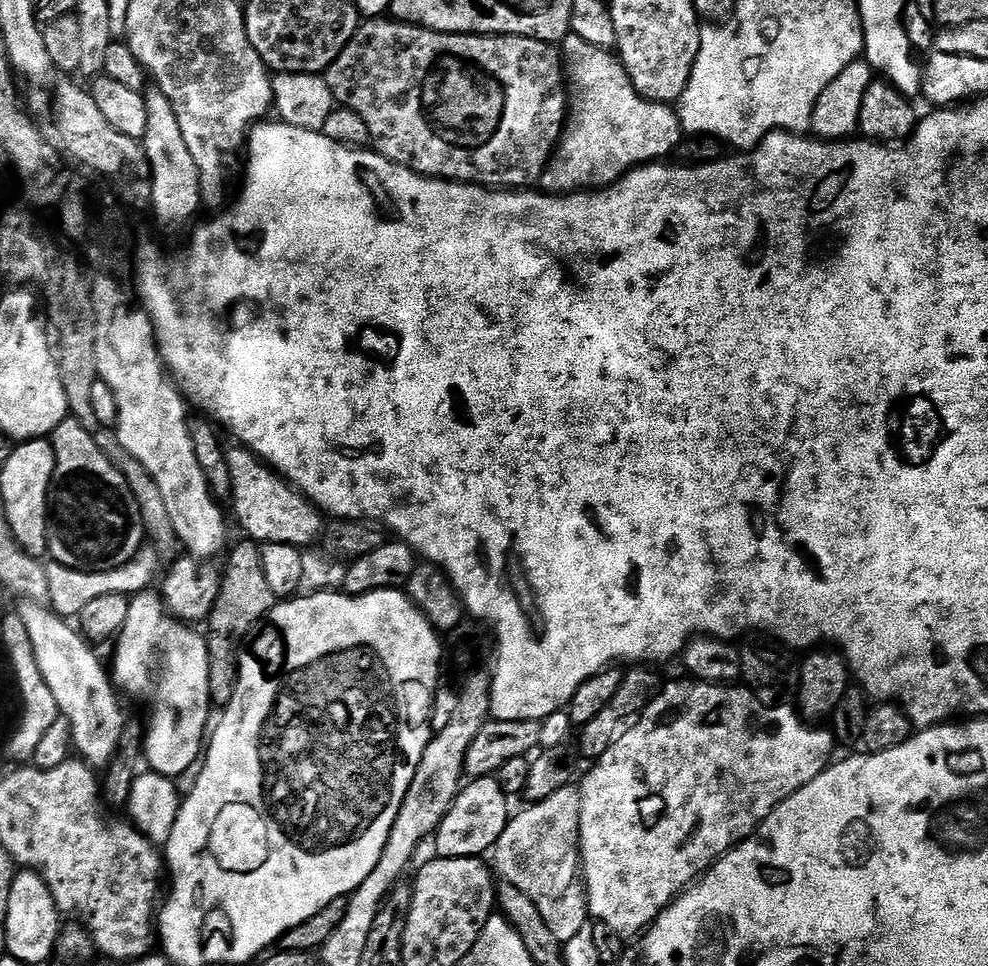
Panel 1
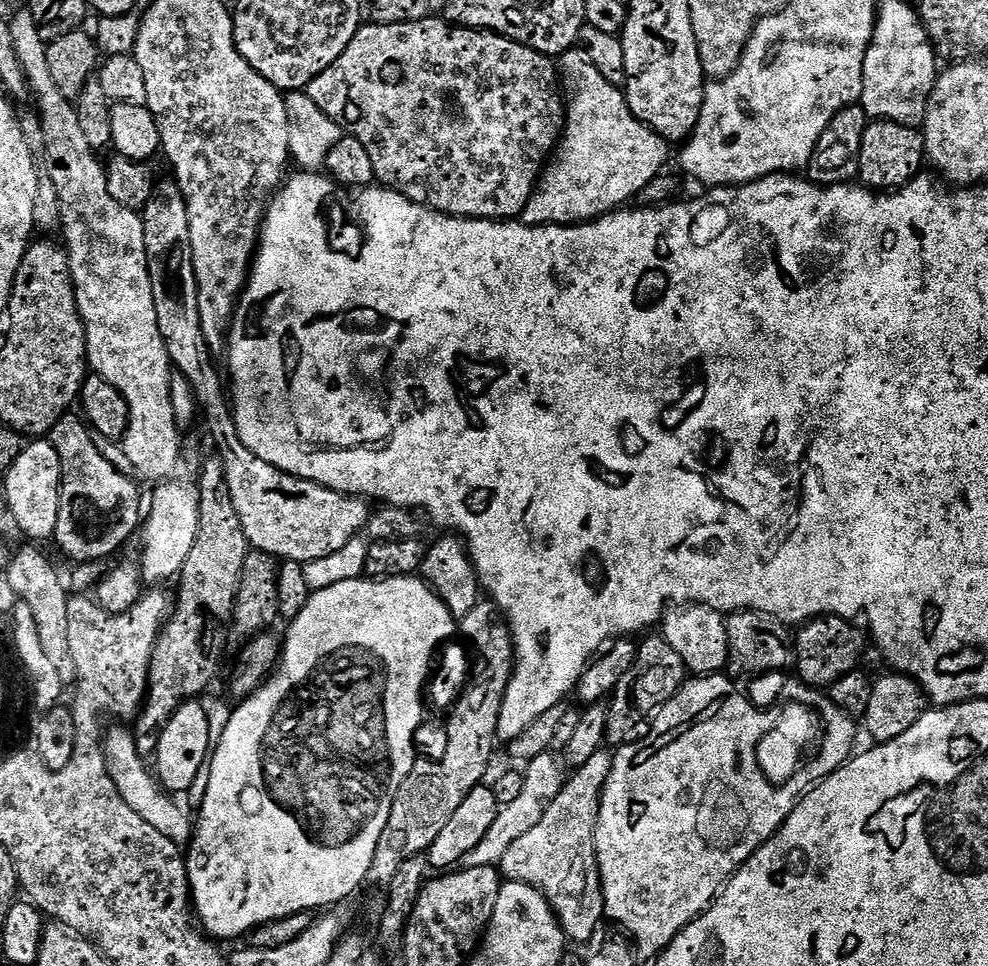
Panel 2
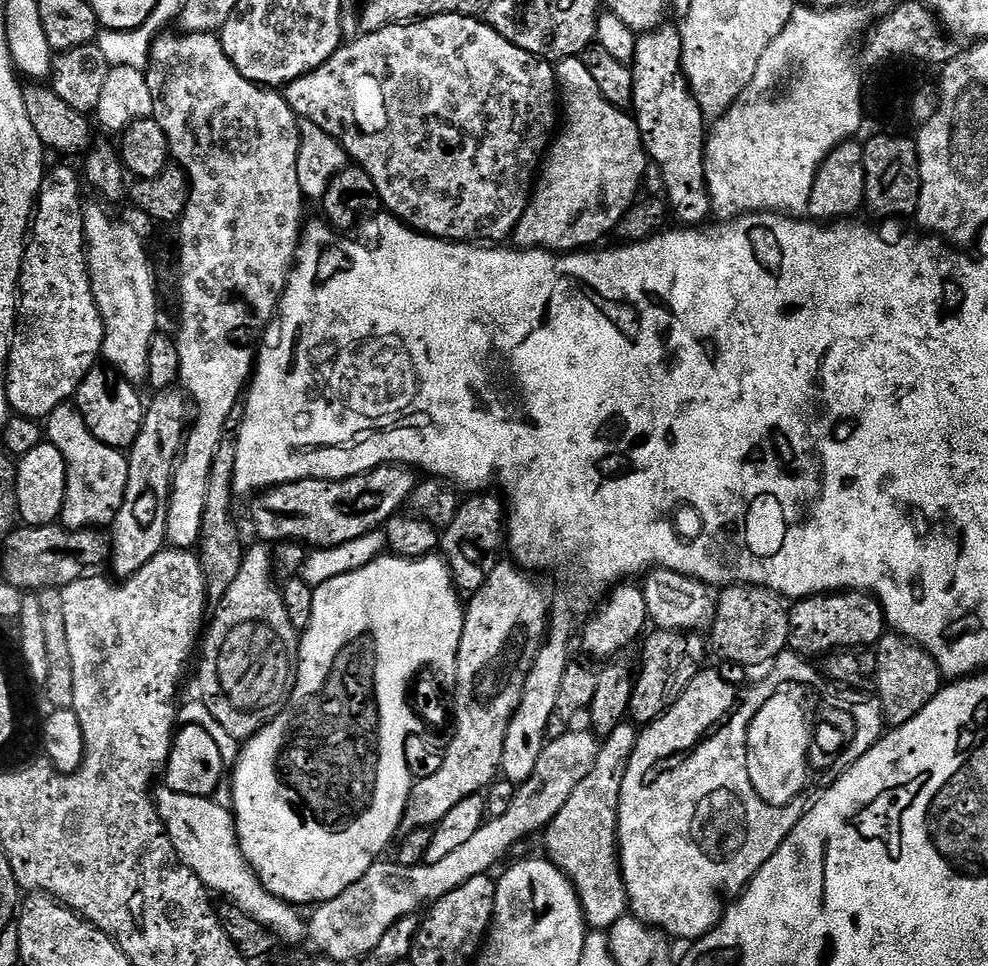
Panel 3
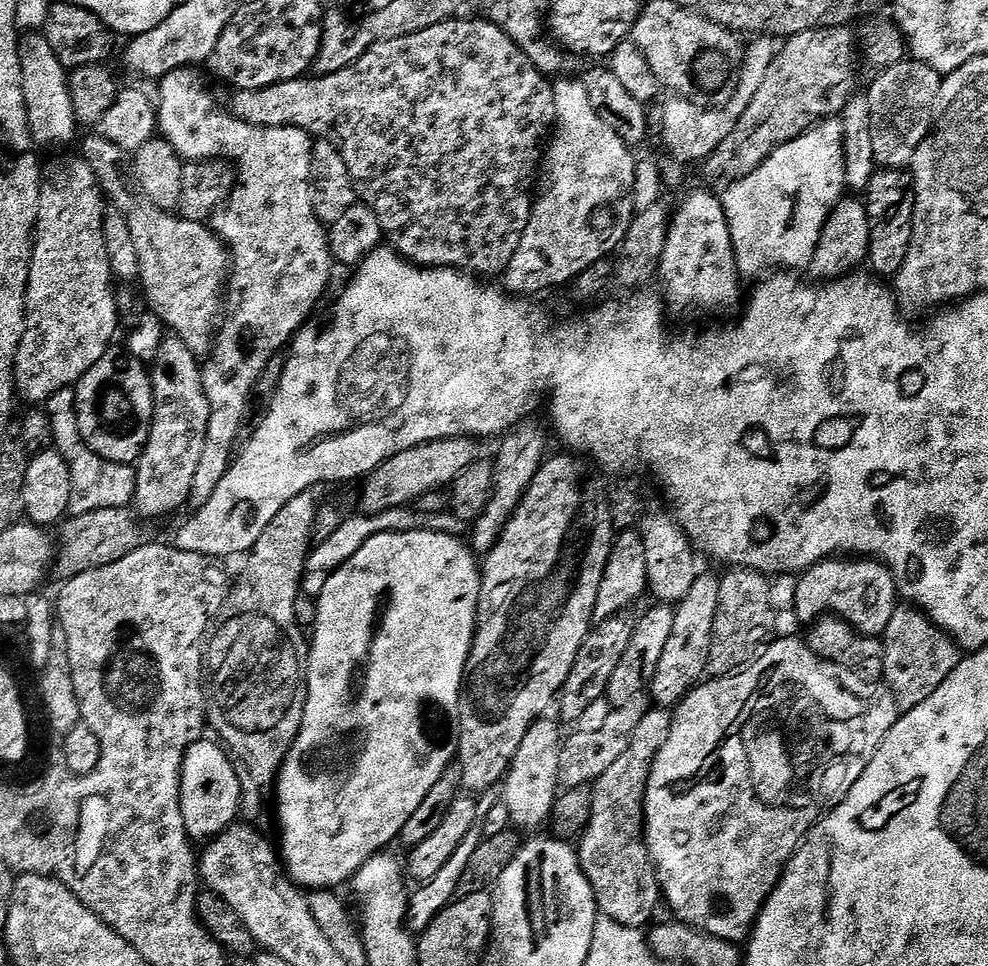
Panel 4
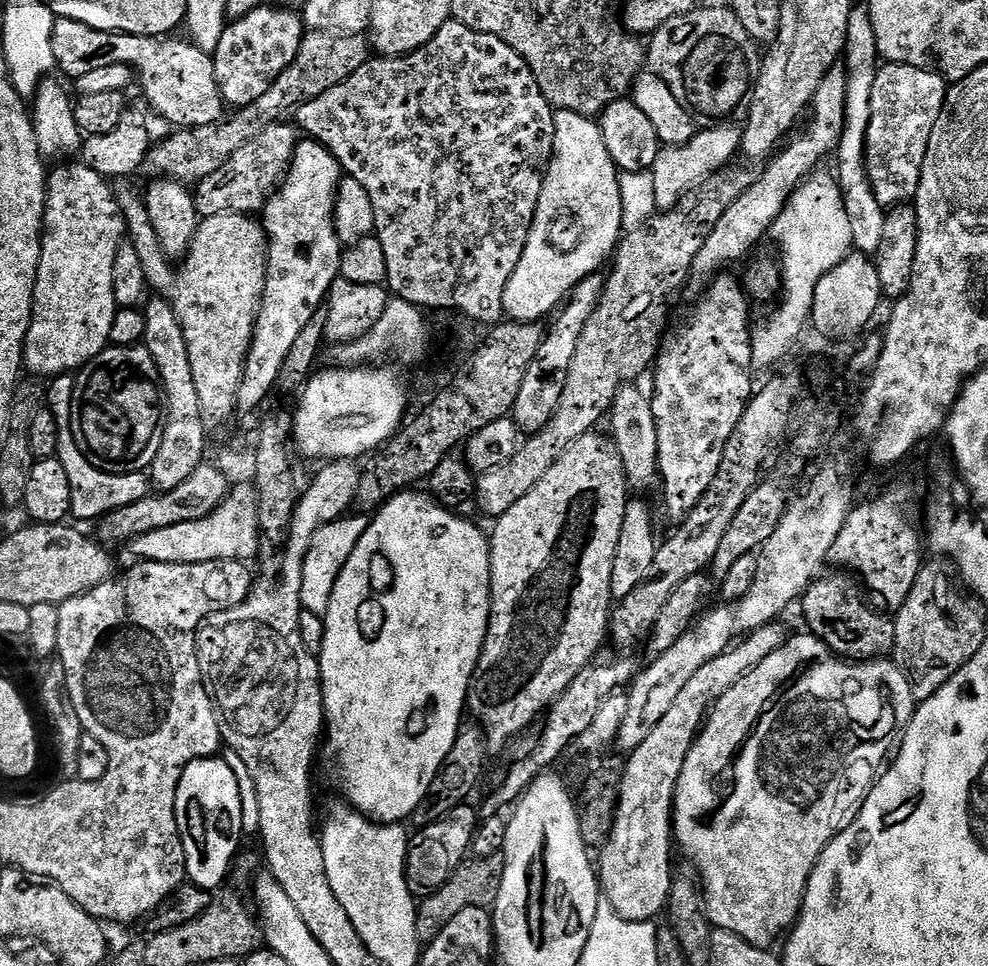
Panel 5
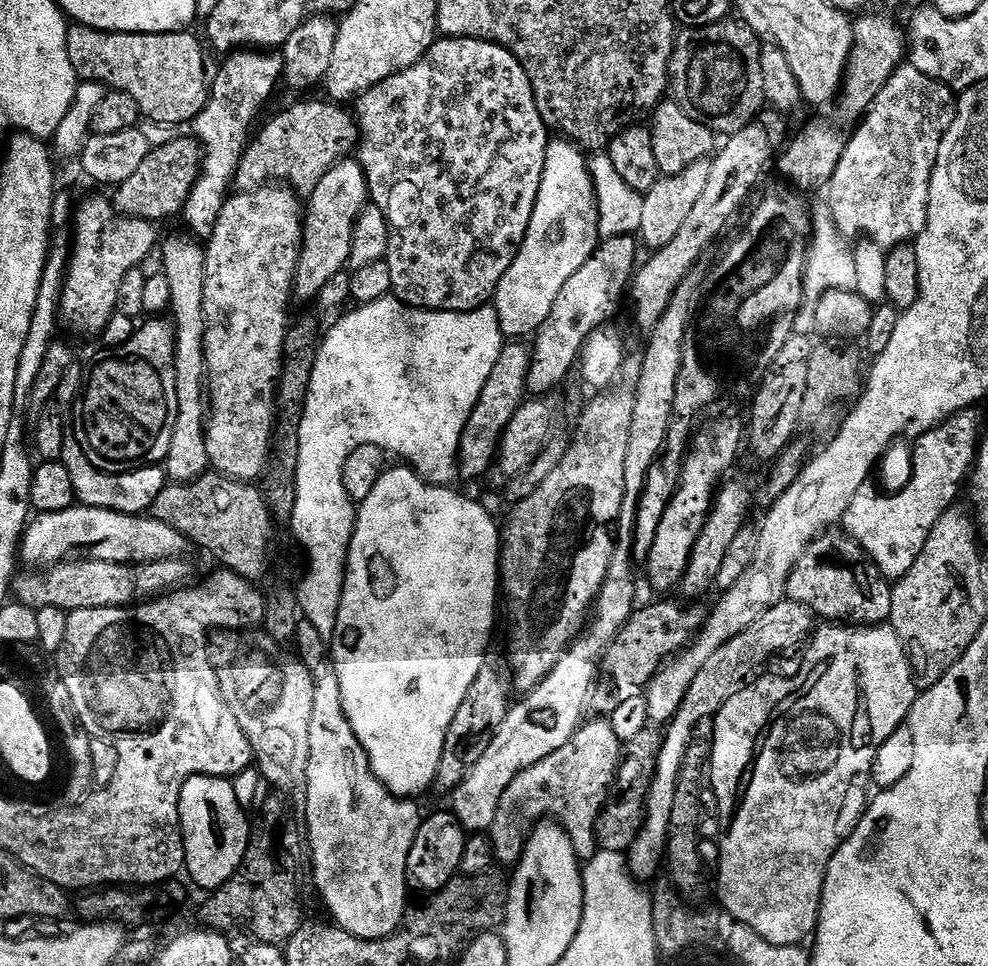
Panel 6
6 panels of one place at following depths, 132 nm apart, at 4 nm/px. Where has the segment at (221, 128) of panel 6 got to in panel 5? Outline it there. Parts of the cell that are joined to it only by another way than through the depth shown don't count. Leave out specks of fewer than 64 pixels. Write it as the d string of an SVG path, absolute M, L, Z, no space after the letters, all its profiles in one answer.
M265 6L232 20L225 27L216 52L211 55L212 68L216 71L216 84L225 105L239 110L262 98L262 94L270 90L278 74L282 74L282 70L286 70L290 62L294 62L305 35L303 15L290 8Z

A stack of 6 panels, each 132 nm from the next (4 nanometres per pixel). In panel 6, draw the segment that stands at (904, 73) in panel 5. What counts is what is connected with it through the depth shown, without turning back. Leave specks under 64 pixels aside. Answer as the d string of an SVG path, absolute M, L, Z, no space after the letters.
M907 62L900 65L886 86L882 86L882 94L874 98L864 113L855 129L857 132L847 137L838 170L834 170L826 186L826 206L831 210L841 236L872 240L880 248L891 250L915 241L916 237L923 234L928 217L930 178L938 158L938 146L956 116L956 101L953 89L930 79L922 74L922 70Z

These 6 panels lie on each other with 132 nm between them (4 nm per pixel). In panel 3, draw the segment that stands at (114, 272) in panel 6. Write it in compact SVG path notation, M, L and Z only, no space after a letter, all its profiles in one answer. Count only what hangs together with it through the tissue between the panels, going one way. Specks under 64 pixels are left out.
M60 164L57 168L49 167L44 174L44 181L40 183L40 195L36 197L36 207L34 209L34 223L30 228L30 239L24 249L24 264L20 267L20 283L18 285L18 315L16 317L16 331L12 333L12 350L8 354L6 371L6 383L8 386L8 407L17 416L25 416L31 420L43 421L54 409L63 404L69 403L75 397L76 391L80 388L81 382L86 378L86 374L91 368L97 367L104 351L104 319L98 310L92 293L92 279L88 273L88 250L84 246L84 210L85 201L83 198L85 189L82 187L82 176L66 165Z

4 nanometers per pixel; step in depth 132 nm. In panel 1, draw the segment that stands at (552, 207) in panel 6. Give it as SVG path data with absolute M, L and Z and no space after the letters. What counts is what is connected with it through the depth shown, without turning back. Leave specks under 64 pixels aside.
M569 34L562 41L562 63L568 111L559 145L540 176L539 187L545 193L571 194L608 188L623 178L631 168L671 157L685 139L677 109L647 100L636 93L624 65L611 51L590 46L590 42L582 42L582 38Z

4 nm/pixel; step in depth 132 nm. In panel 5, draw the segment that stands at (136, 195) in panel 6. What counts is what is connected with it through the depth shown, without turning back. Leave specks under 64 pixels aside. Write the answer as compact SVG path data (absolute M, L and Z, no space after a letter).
M309 31L300 44L294 62L290 62L290 66L286 66L286 70L278 74L278 78L270 86L270 90L262 94L262 98L233 111L218 124L181 128L173 131L164 140L153 143L144 159L143 175L148 175L148 178L177 180L185 186L199 184L202 178L214 174L218 166L226 163L234 150L240 150L246 142L262 134L266 126L283 121L287 112L289 115L298 105L318 98L318 94L334 90L334 86L350 78L350 74L354 74L354 70L362 67L368 59L370 40L367 35Z

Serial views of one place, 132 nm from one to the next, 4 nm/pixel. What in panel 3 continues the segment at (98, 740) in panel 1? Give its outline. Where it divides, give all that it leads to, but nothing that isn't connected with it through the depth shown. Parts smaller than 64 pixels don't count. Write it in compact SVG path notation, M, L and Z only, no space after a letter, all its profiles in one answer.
M166 786L155 789L156 809L166 826L166 834L176 851L181 864L190 866L198 874L209 893L223 898L238 910L250 914L254 922L271 928L277 941L288 944L304 944L306 940L306 920L300 917L295 907L286 900L279 900L262 886L256 872L246 862L240 849L240 839L236 833L235 815L227 807L219 804L219 799L194 794L178 794Z

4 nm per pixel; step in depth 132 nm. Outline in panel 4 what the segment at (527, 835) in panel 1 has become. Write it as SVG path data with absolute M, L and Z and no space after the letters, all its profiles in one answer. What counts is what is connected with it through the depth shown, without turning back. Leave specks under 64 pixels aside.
M659 706L644 715L630 738L630 746L626 746L626 754L622 754L622 758L618 758L618 762L614 762L614 766L610 766L610 770L606 770L606 774L591 785L592 817L578 840L580 865L594 890L597 909L614 922L631 928L643 929L653 919L651 916L655 914L656 907L662 904L660 879L656 876L656 867L652 865L652 855L648 852L648 841L644 834L644 795L648 790L648 779L656 755L662 750L666 738L670 738L672 717L669 709Z

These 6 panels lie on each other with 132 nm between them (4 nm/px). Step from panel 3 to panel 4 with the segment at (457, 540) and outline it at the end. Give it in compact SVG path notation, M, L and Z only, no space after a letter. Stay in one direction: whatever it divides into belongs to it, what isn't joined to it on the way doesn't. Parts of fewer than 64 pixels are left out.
M536 418L521 420L512 431L503 433L500 442L500 449L496 452L496 460L494 459L492 491L482 514L478 514L478 518L470 524L472 528L470 547L476 554L487 554L494 550L510 518L518 510L526 490L532 485L532 479L538 474L546 459L544 447L548 444L548 436Z

